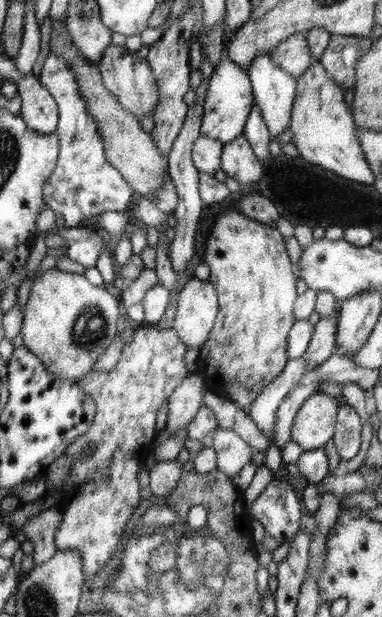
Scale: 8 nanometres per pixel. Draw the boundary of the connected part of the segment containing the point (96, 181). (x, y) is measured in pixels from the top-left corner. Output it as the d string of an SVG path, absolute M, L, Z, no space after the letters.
M49 54L38 80L55 99L59 111L55 134L59 137L60 153L58 154L56 169L45 185L45 205L52 209L56 216L62 217L64 228L77 227L84 220L84 217L98 216L106 211L124 211L130 205L132 197L134 197L132 195L132 186L105 155L104 142L98 131L99 127L82 97L76 81L75 71L69 68L64 58Z

